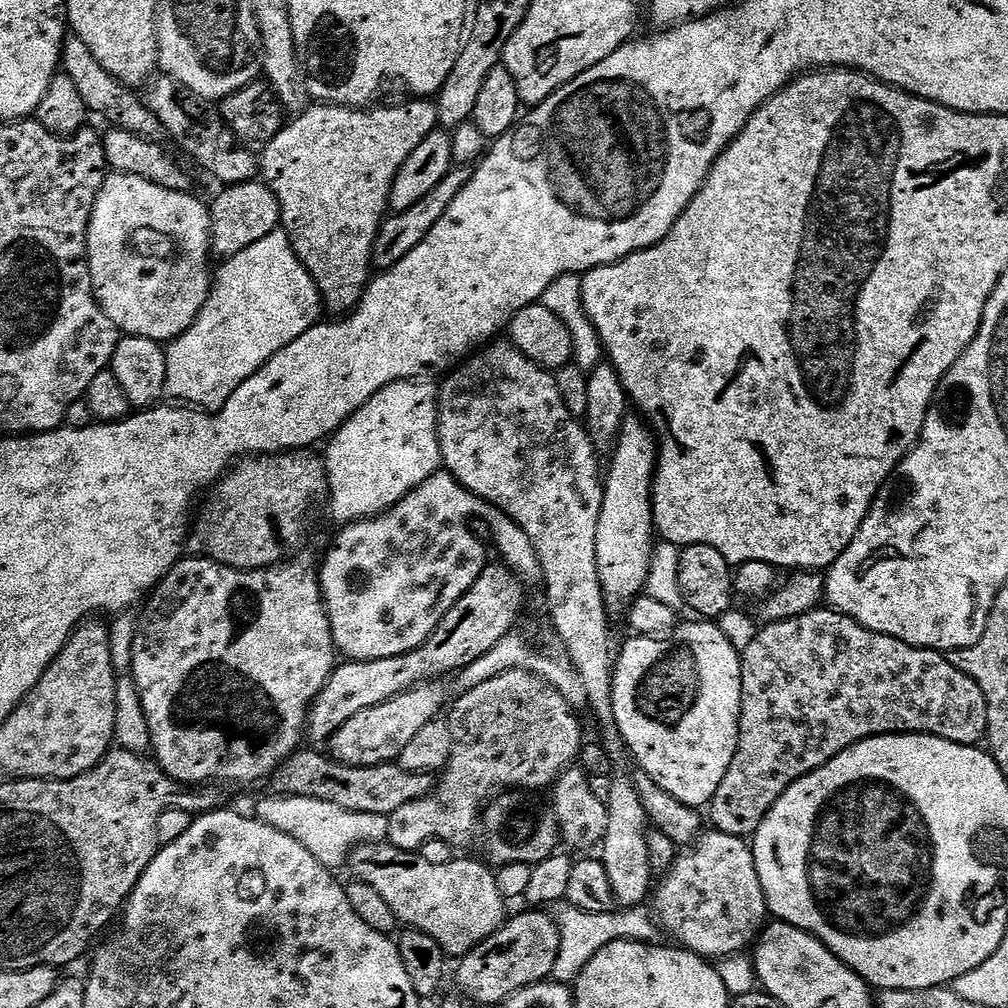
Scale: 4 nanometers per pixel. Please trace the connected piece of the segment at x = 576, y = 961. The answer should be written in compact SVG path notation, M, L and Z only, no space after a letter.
M564 902L556 910L554 919L558 926L560 945L551 979L557 984L571 985L575 982L582 974L586 962L590 962L590 958L594 958L594 954L598 954L598 950L602 950L602 946L610 946L610 942L633 940L643 944L659 944L662 940L662 929L656 923L655 915L644 906L620 908L611 912L587 912Z

